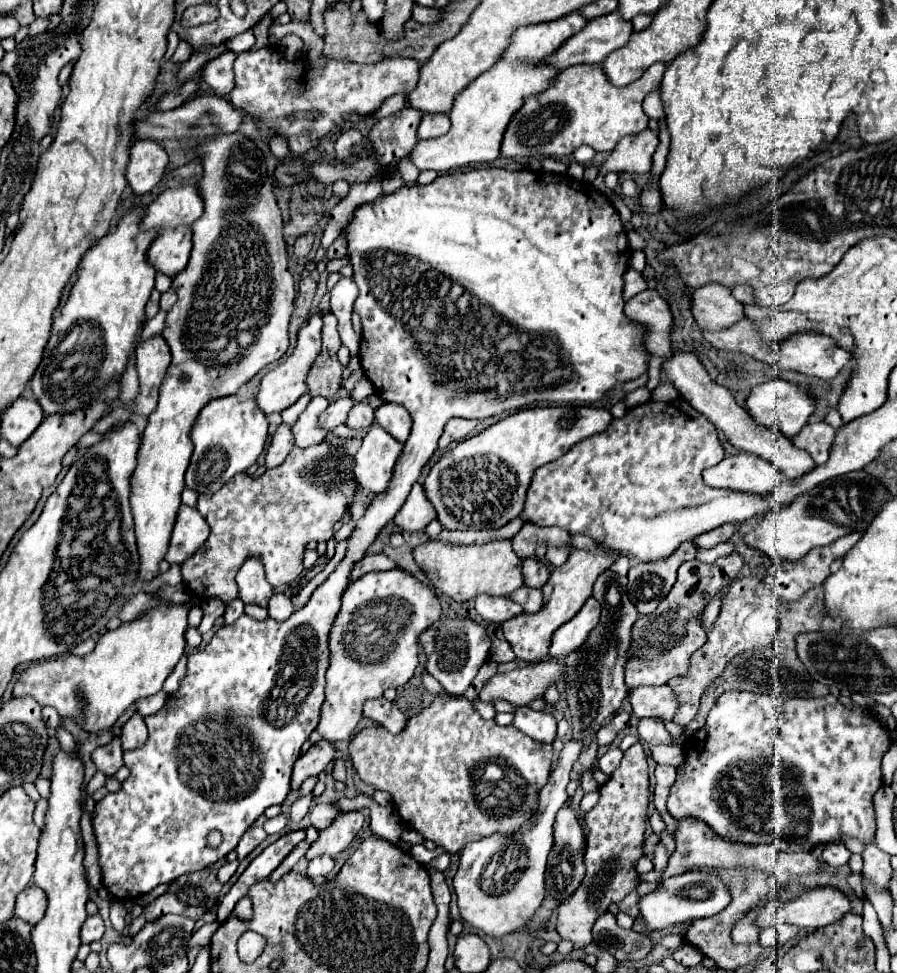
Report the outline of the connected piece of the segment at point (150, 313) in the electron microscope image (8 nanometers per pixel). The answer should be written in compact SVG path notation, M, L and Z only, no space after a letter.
M154 289L154 291L152 291L152 295L150 295L150 299L148 299L148 305L145 307L145 319L143 326L145 325L146 321L150 319L150 317L154 317L154 315L160 311L158 301L160 301L160 293Z

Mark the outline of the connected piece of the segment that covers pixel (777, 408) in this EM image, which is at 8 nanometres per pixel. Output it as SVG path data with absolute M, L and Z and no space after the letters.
M772 379L772 381L766 381L762 385L756 385L750 393L750 397L746 399L746 409L750 411L750 417L766 427L766 429L772 429L772 431L778 431L782 433L784 437L794 437L804 425L806 425L806 419L812 415L814 411L814 399L810 395L806 395L802 389L798 389L796 385L784 381L784 379Z

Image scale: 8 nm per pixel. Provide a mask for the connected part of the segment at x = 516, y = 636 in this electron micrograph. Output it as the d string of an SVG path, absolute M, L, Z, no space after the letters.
M598 547L598 551L594 551L594 553L584 551L584 549L574 549L574 553L570 553L566 565L560 569L554 569L550 579L542 587L542 591L544 591L542 609L538 613L532 613L532 615L522 613L520 617L510 619L502 625L502 633L508 639L508 643L512 645L516 659L528 661L528 663L548 659L548 647L550 647L554 631L558 627L562 627L564 623L568 623L568 619L572 619L580 611L580 607L592 595L594 581L598 579L598 575L602 571L606 571L612 565L614 559L616 559L616 553L610 549Z

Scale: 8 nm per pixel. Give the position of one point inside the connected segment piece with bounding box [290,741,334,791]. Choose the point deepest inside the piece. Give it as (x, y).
(312, 762)

